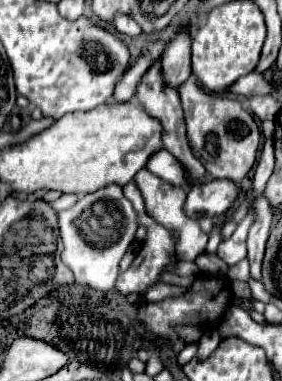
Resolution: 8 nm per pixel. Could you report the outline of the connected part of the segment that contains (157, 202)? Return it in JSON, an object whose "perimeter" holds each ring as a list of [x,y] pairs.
{"perimeter":[[[146,168],[138,170],[138,174],[134,176],[134,182],[136,182],[136,186],[140,188],[140,192],[144,196],[148,214],[158,224],[162,224],[166,230],[170,230],[176,236],[176,242],[174,242],[174,256],[176,256],[176,260],[196,260],[206,250],[208,234],[202,232],[202,228],[198,226],[198,220],[188,218],[186,212],[184,212],[184,200],[186,200],[186,194],[188,194],[186,188],[172,186],[172,184],[164,182],[162,178],[150,174]]]}

